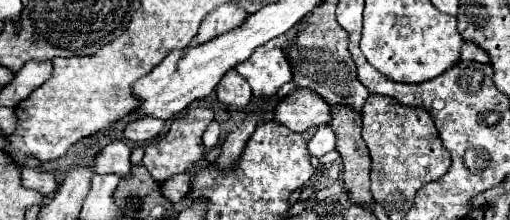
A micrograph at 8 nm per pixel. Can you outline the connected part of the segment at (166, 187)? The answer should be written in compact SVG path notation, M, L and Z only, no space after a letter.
M178 174L178 176L172 176L170 180L164 180L160 184L160 192L174 204L184 202L190 192L190 174Z

